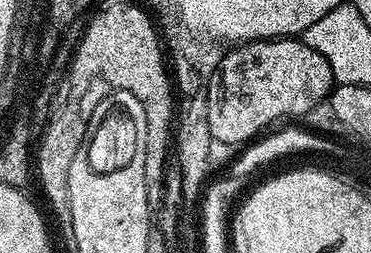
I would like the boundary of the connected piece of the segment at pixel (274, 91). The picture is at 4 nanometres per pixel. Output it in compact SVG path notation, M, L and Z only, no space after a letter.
M275 38L260 42L243 42L235 45L217 63L216 80L207 85L208 127L216 140L241 147L251 140L257 139L277 118L298 118L318 105L325 103L330 91L336 83L332 76L332 68L328 68L328 60L316 52L316 48L308 48L306 43L293 38Z

